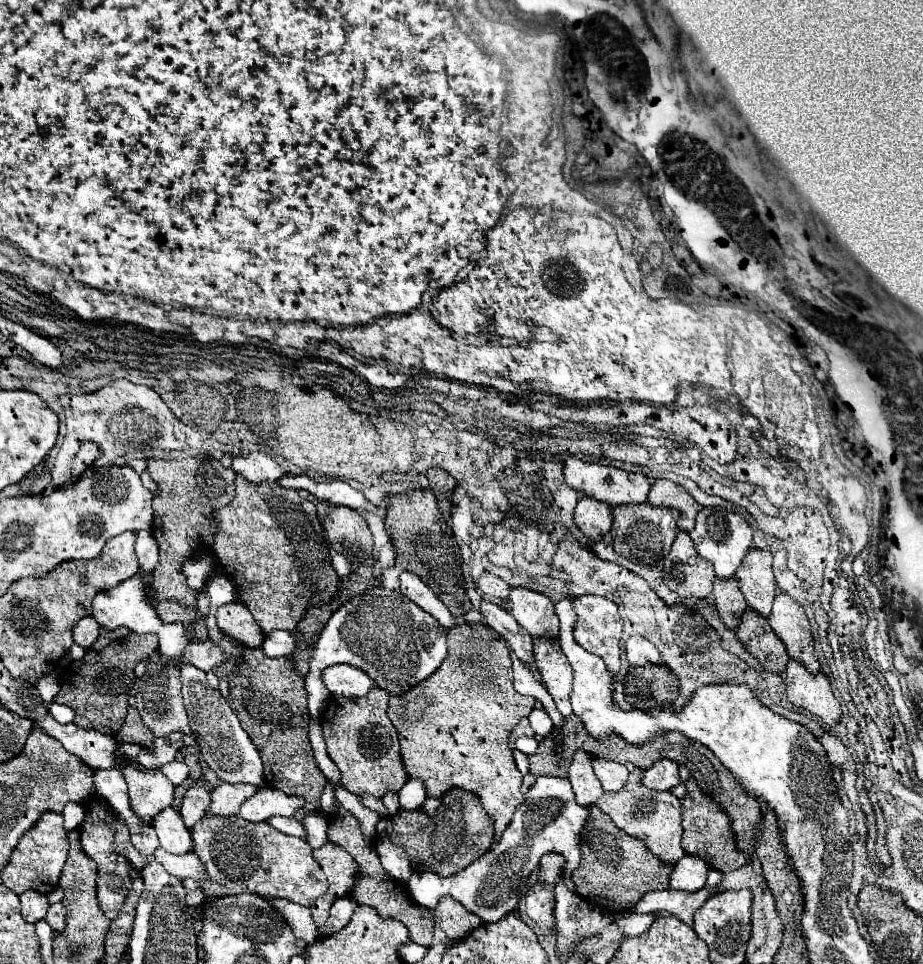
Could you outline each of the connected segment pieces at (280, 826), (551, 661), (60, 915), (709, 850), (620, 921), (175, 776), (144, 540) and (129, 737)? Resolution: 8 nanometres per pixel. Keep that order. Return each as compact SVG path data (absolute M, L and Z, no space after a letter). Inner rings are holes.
M270 816L266 822L268 822L272 828L280 830L282 834L290 834L290 836L302 836L302 838L306 838L306 830L304 830L302 822L298 822L294 816L292 816L292 818Z
M540 636L532 638L534 644L534 664L540 672L540 680L556 702L562 716L570 716L570 692L572 692L572 666L566 662L558 646L558 638Z
M62 902L50 905L44 920L52 926L52 930L58 930L58 932L64 930L64 926L66 926L66 908Z
M688 778L686 782L688 794L682 798L682 824L684 824L684 836L682 836L682 848L684 852L698 854L710 868L716 868L720 872L732 872L742 868L750 858L746 852L742 852L736 846L736 838L728 820L728 814L710 798L706 796L694 778Z
M628 914L616 918L614 922L618 924L624 938L632 938L632 936L642 936L642 932L646 932L654 920L656 914Z
M174 760L174 762L168 762L168 764L160 766L160 772L162 772L174 786L178 786L178 784L182 784L182 782L186 780L186 776L188 776L188 766L186 766L184 762Z
M140 530L136 540L136 556L140 560L140 572L152 572L158 564L158 544L150 530Z
M134 706L128 708L128 716L122 724L122 728L118 730L118 734L114 736L118 742L130 742L130 744L142 744L142 746L152 746L154 744L154 734L146 728L146 724L142 722L138 710Z

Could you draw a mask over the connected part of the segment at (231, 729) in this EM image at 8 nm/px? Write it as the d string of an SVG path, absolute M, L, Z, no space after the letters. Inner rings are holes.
M182 666L182 698L184 698L184 708L188 712L188 724L190 730L196 736L196 742L200 746L200 756L202 760L216 772L216 776L228 784L254 784L262 786L264 784L264 768L262 760L258 756L256 746L252 744L250 736L242 730L236 714L228 706L226 698L214 690L206 674L194 666Z

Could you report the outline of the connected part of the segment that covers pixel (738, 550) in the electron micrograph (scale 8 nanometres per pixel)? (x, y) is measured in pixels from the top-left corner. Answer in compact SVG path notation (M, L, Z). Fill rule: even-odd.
M722 506L702 508L696 516L696 526L690 532L690 538L696 544L698 554L714 564L716 576L720 576L720 578L734 576L742 558L752 548L752 528L746 522L746 518L742 514L738 514L736 510L722 508Z

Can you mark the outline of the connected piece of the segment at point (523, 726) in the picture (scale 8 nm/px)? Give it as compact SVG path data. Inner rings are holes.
M522 718L522 720L514 726L514 730L512 730L512 734L510 734L510 740L516 740L516 738L520 738L520 736L530 736L530 738L536 736L534 730L532 730L532 726L530 726L530 722L528 722L528 718Z

